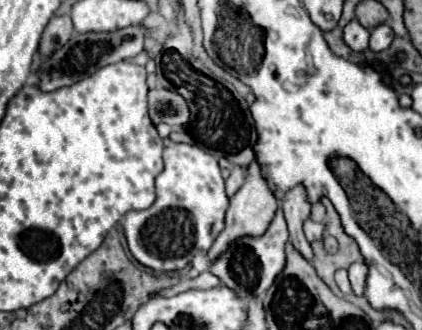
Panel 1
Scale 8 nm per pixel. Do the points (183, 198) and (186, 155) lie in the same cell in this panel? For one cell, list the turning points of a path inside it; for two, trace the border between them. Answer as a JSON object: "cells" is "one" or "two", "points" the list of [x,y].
{"cells":"one","points":[[192,177]]}

